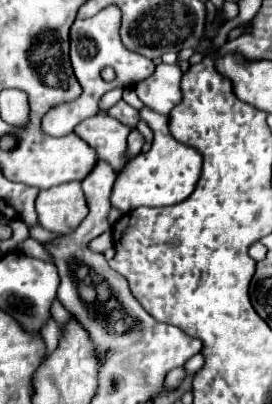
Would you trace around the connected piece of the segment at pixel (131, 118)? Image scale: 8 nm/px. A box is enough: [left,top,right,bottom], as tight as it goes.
[109,101,139,127]

